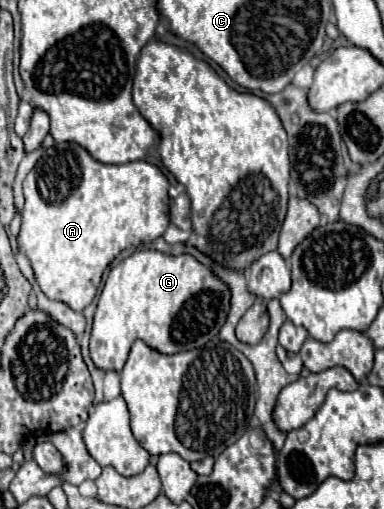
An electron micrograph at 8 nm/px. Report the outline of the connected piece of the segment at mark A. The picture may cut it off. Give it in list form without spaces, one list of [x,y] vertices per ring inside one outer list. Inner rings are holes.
[[[54,143],[54,147],[42,153],[34,169],[24,179],[24,197],[26,205],[22,211],[18,243],[32,265],[40,291],[48,299],[62,301],[74,311],[84,311],[92,303],[100,287],[102,273],[120,251],[162,237],[170,223],[168,179],[158,167],[146,161],[104,165],[92,159],[86,149],[74,143]]]

